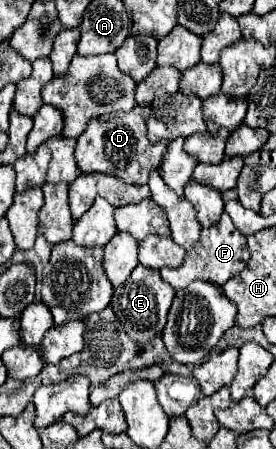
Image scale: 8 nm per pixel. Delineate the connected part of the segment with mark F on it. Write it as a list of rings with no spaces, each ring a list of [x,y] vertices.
[[[221,214],[221,220],[213,228],[203,228],[201,238],[195,244],[191,252],[185,254],[185,262],[181,268],[163,268],[161,278],[171,284],[175,290],[187,288],[193,280],[205,280],[213,282],[217,286],[223,286],[229,278],[243,272],[243,268],[249,262],[249,250],[247,250],[247,238],[233,226],[229,214]]]

